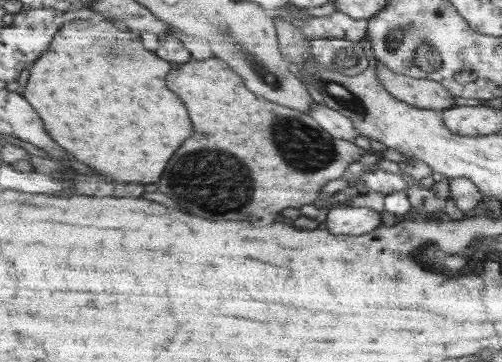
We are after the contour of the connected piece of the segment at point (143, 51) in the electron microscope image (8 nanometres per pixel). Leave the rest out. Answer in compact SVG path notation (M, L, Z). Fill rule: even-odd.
M108 19L97 20L94 24L88 20L73 20L63 24L59 32L53 37L53 42L49 46L49 52L43 54L39 58L39 62L35 60L35 64L31 65L33 68L31 68L29 82L27 82L25 90L21 90L21 94L31 102L31 106L41 116L47 134L61 148L65 148L75 158L79 158L83 164L87 164L87 166L91 166L91 168L95 168L95 170L99 170L103 174L109 174L109 176L113 176L119 182L143 182L143 184L149 184L149 182L157 182L161 178L161 174L163 174L163 170L167 166L167 160L193 134L193 126L191 126L191 120L187 116L187 108L185 108L183 100L165 86L165 76L171 72L169 62L165 62L163 58L159 58L155 54L155 50L147 50L147 42L143 42L142 34L131 32L131 30L127 29L123 30L123 28L123 26L119 28L117 24L113 24Z

